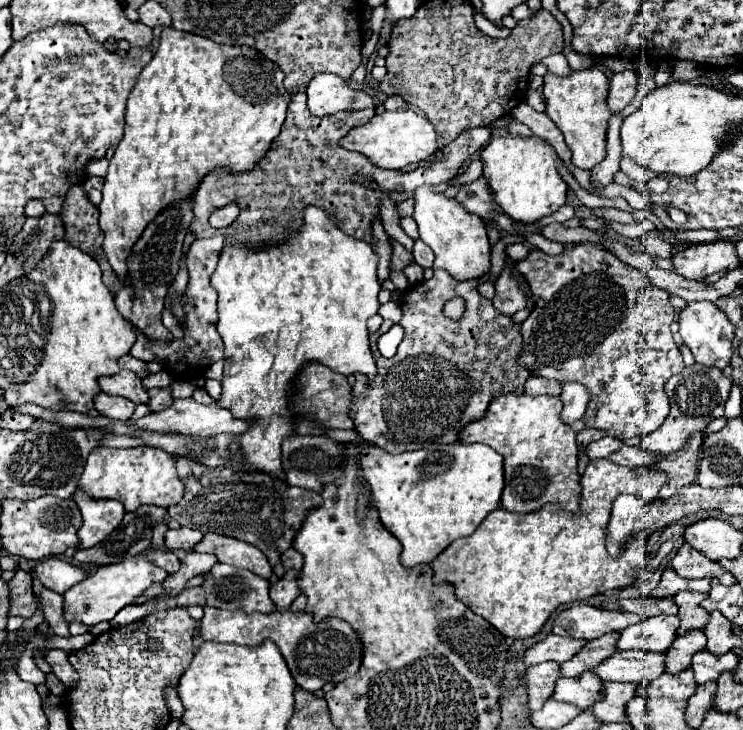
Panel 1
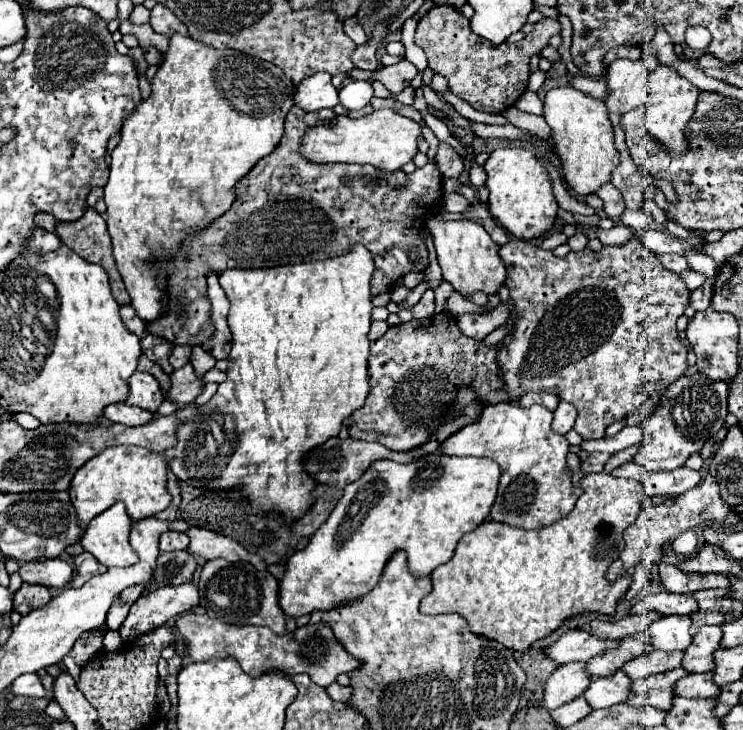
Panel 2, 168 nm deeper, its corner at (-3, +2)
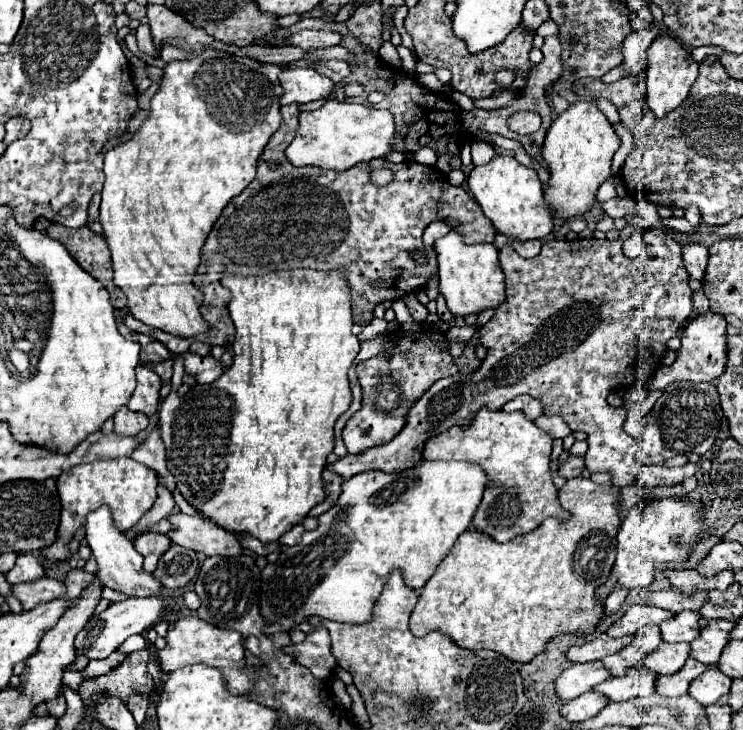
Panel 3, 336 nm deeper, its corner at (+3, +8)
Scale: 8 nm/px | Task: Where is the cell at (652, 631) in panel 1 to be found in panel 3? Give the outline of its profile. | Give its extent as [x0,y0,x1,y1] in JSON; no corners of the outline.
[659,612,699,642]

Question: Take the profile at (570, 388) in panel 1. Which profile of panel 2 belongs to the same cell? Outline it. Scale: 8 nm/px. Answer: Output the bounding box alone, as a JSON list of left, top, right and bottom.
[551,400,577,436]

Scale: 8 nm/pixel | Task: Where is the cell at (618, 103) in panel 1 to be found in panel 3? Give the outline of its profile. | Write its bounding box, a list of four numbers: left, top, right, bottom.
[621,30,657,76]

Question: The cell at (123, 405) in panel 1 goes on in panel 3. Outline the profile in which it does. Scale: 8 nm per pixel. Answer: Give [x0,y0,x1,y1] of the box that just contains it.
[113,406,149,434]

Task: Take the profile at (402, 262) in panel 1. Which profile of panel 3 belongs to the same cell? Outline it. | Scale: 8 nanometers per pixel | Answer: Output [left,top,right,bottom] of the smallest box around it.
[125,104,495,354]

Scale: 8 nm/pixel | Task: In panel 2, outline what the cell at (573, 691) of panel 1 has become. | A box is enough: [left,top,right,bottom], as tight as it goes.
[583,670,633,708]

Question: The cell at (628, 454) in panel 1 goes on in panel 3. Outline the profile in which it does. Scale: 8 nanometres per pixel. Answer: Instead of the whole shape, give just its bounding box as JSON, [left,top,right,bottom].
[559,456,585,478]

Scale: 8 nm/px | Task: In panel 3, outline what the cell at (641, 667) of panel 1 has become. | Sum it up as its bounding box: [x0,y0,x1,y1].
[643,642,689,674]

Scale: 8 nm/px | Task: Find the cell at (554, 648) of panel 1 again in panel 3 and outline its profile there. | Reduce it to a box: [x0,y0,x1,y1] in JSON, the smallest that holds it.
[565,634,633,662]

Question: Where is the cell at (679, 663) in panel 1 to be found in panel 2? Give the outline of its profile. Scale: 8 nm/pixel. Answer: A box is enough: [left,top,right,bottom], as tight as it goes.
[683,626,721,672]

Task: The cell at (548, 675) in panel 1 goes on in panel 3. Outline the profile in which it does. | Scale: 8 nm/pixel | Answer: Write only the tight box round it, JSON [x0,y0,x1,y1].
[555,660,611,702]

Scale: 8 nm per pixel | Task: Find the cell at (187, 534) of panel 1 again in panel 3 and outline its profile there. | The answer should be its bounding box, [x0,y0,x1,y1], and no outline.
[133,532,171,572]

